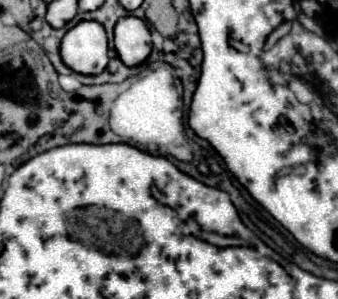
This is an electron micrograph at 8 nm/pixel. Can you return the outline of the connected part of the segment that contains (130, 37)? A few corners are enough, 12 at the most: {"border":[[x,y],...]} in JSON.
{"border":[[138,17],[114,27],[114,47],[124,65],[140,65],[152,37]]}

